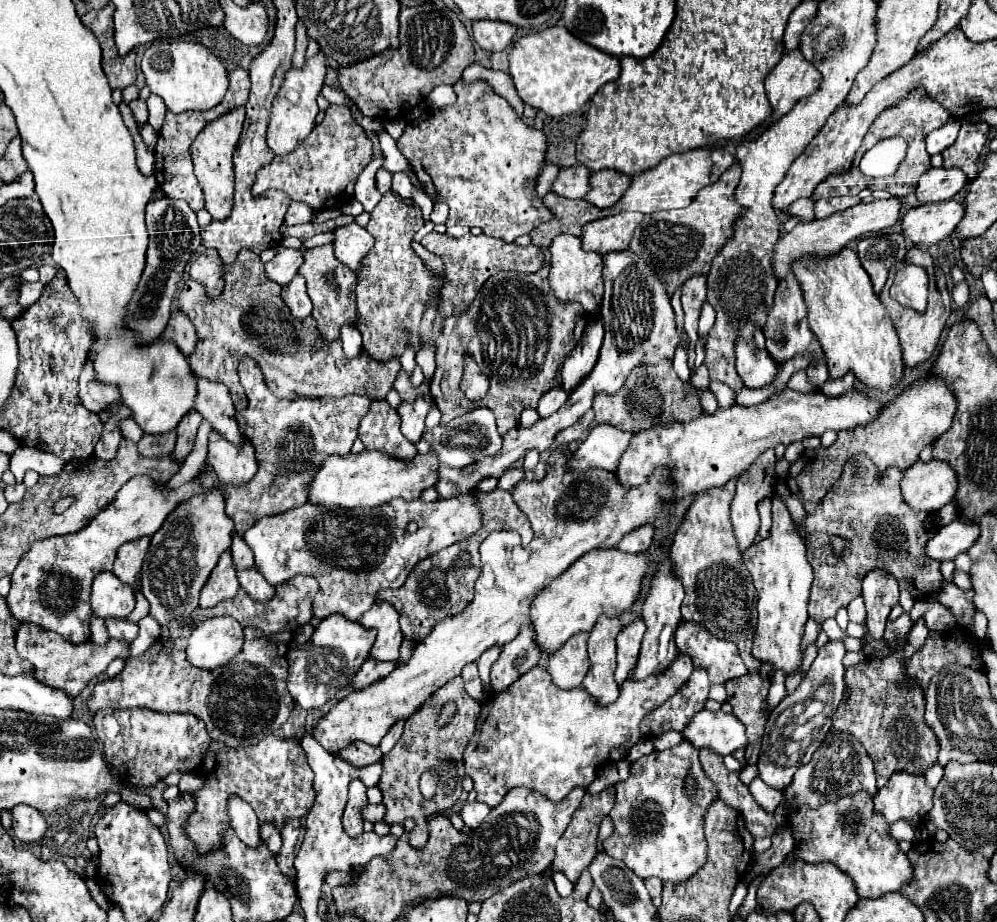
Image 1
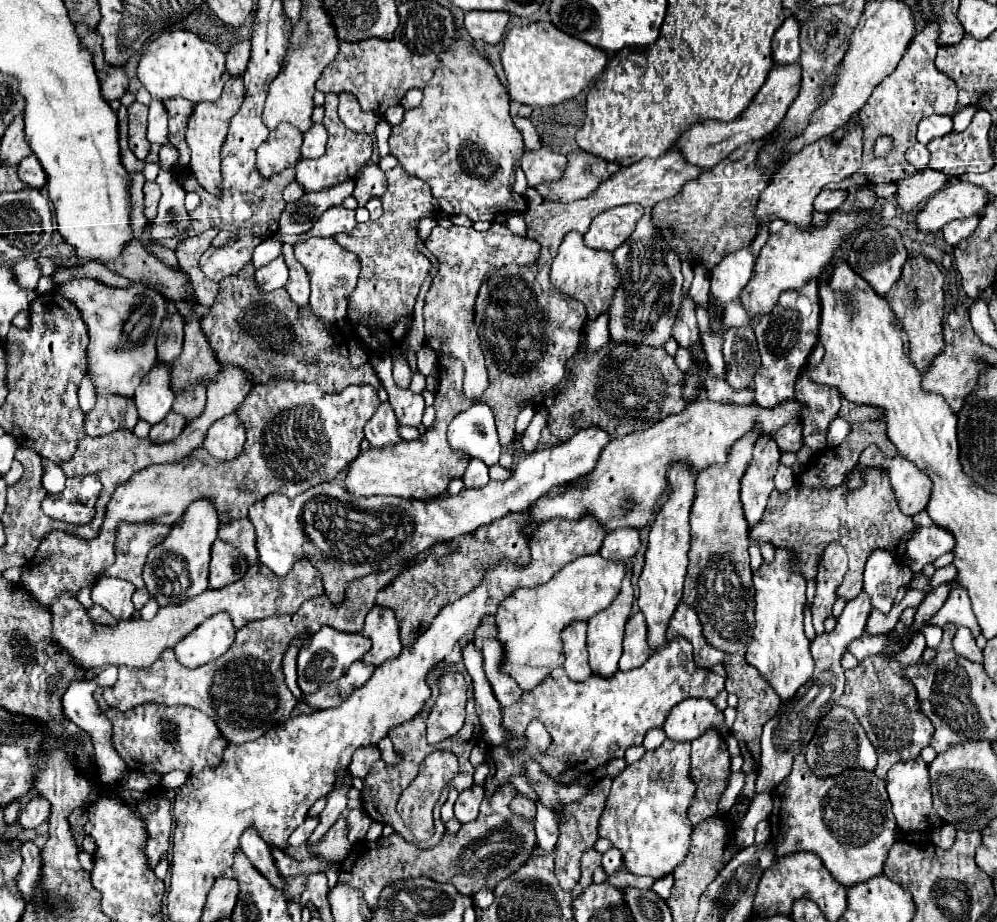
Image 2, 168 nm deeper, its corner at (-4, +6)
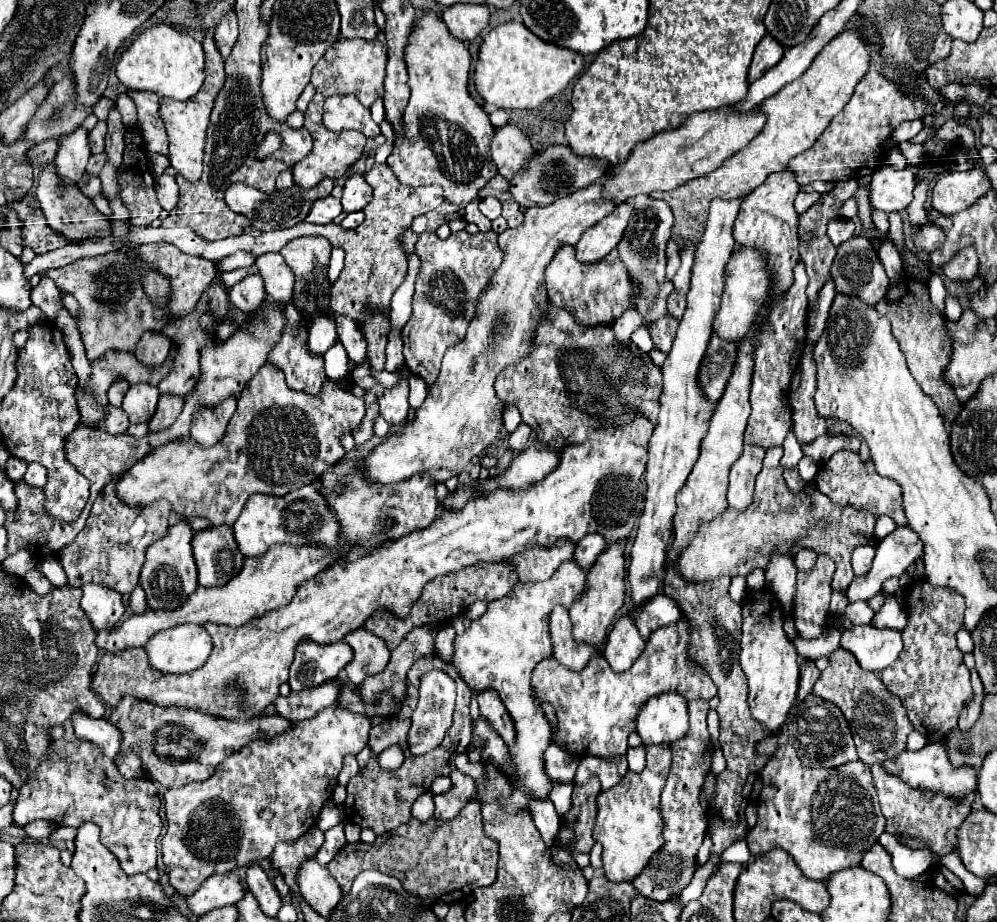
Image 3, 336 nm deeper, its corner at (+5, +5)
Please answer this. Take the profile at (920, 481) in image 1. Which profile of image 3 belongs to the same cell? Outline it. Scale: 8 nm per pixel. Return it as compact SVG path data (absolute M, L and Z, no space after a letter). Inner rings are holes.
M838 451L834 453L816 473L814 477L816 489L820 493L824 493L826 497L830 497L836 505L852 505L854 509L864 509L868 513L872 513L874 517L880 515L888 515L894 519L894 523L898 527L906 525L906 515L902 513L902 497L898 493L898 485L894 485L894 481L886 481L884 477L878 477L878 473L874 473L874 463L862 463L858 453L852 451Z

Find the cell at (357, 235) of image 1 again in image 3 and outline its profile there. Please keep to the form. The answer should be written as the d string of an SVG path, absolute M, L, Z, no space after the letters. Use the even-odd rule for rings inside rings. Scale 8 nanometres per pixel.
M328 195L328 197L316 199L312 203L312 209L310 209L310 213L306 215L304 221L316 223L316 225L326 225L326 223L332 223L340 213L342 213L340 199L334 199L332 195Z

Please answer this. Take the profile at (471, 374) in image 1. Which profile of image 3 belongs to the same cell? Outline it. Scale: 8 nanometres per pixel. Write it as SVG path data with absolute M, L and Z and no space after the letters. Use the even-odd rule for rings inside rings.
M458 231L448 239L440 239L436 233L422 233L416 243L414 253L420 257L420 271L416 279L412 317L402 329L402 341L406 367L422 377L426 387L434 385L446 349L464 339L478 297L502 261L502 251L498 249L496 239L498 235L494 231L476 235Z

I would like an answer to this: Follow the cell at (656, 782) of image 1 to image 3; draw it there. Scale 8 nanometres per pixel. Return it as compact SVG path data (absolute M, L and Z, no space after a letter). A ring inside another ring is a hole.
M668 743L650 745L648 763L640 773L626 773L620 783L598 795L598 819L594 827L594 839L602 845L604 875L612 883L632 881L646 861L662 847L662 817L658 815L658 801L662 785L672 763L672 751Z

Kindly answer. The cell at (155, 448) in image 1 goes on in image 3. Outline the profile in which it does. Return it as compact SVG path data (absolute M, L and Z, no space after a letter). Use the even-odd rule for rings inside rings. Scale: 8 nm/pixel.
M164 393L164 395L160 395L156 413L154 413L154 417L150 419L150 431L156 433L158 429L170 427L170 425L176 421L176 417L180 415L182 407L184 407L184 397L182 397L182 395L174 395L174 393Z

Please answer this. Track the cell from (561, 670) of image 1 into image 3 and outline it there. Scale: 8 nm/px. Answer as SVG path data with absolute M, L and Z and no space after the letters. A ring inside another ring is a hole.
M556 605L550 611L550 637L554 645L554 657L568 669L582 669L586 661L596 651L594 645L580 643L572 637L572 623L568 611L562 605Z

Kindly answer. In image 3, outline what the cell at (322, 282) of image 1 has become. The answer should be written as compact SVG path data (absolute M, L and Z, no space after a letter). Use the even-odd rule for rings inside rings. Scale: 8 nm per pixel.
M296 237L280 249L280 255L296 275L294 299L304 315L322 315L314 307L314 297L330 291L326 277L330 251L332 245L324 237Z

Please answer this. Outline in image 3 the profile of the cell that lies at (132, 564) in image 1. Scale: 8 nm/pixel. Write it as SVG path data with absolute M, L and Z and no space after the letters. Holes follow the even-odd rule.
M112 477L112 481L102 489L102 493L94 499L92 511L86 519L86 527L78 533L78 537L60 549L58 559L62 567L66 565L66 577L68 583L74 587L82 587L86 583L96 583L110 587L118 593L132 593L132 589L138 585L140 569L144 563L146 549L154 541L162 539L170 527L170 503L168 501L154 501L144 507L128 507L118 499L116 483L120 477ZM138 519L146 519L146 533L139 533L136 529L130 529Z

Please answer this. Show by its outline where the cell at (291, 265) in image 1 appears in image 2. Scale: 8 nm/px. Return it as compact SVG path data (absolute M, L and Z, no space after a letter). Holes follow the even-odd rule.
M279 256L273 262L255 270L255 280L257 280L259 288L263 288L265 292L273 292L273 290L285 286L287 276L289 276L289 268L287 268L283 256Z

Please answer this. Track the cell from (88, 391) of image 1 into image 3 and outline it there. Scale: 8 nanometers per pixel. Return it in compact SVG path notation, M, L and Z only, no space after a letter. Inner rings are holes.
M114 381L114 385L108 389L108 401L110 401L110 405L120 407L122 399L124 399L124 395L128 391L128 387L130 385L126 385L126 381Z

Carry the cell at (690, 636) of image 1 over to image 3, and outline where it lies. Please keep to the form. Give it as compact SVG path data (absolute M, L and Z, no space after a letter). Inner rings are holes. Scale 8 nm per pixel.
M658 593L656 597L648 599L646 603L632 607L628 611L628 615L634 621L634 625L638 627L642 639L648 639L654 629L664 627L668 623L676 623L682 617L678 605L664 593Z

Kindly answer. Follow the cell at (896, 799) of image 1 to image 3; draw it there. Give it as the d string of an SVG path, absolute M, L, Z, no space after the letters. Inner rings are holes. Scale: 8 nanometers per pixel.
M874 763L870 771L878 793L878 801L882 807L882 815L886 817L886 833L892 833L898 839L898 843L910 849L930 849L936 855L946 855L954 851L952 843L946 839L946 833L958 827L966 819L976 799L974 795L966 795L962 799L962 797L950 797L944 793L914 789L904 781L898 781L896 777L890 777L888 773L884 773L882 765L878 763Z

